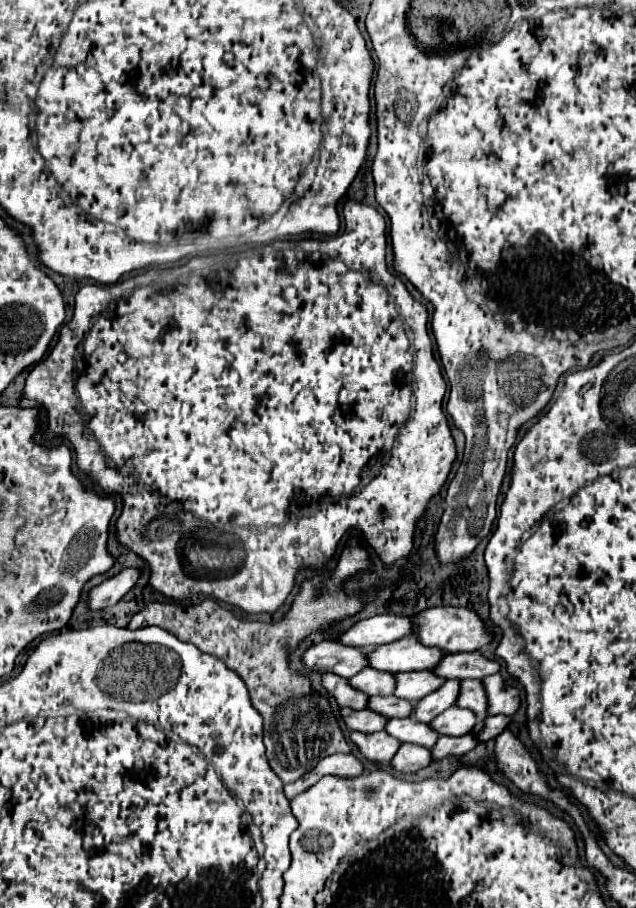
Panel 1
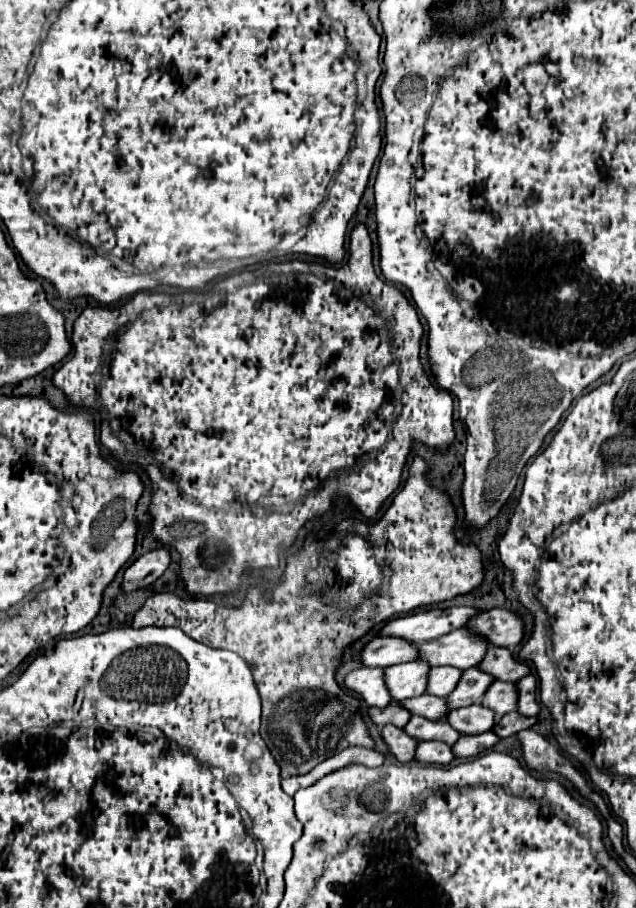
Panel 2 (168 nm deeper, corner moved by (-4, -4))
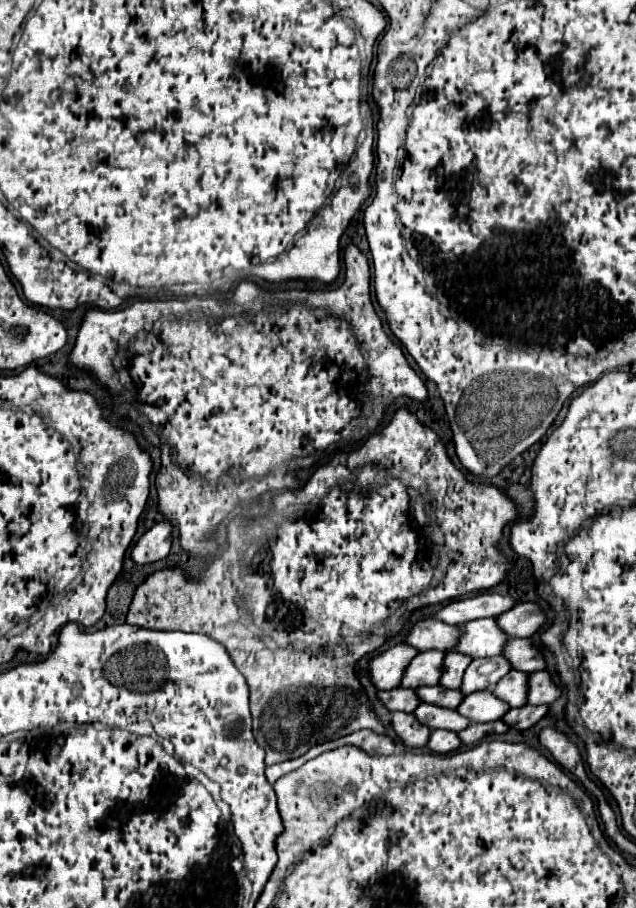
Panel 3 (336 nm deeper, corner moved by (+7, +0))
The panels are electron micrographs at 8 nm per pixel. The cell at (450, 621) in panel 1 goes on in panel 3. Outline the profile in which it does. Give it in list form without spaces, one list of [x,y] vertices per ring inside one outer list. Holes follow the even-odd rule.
[[[526,602],[516,604],[512,610],[500,614],[496,620],[500,628],[512,638],[530,638],[546,624],[546,614],[536,602]]]

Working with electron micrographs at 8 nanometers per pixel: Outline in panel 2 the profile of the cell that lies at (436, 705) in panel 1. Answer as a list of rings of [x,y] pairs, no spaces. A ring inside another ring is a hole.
[[[477,668],[465,670],[463,678],[459,680],[459,686],[447,696],[447,704],[451,706],[451,710],[461,708],[461,706],[479,704],[491,682],[493,682],[493,678]]]

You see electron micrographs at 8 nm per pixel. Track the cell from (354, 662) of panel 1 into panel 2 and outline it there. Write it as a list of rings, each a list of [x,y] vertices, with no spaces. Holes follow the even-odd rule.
[[[373,638],[361,650],[361,664],[367,668],[387,668],[417,658],[415,646],[399,638]]]

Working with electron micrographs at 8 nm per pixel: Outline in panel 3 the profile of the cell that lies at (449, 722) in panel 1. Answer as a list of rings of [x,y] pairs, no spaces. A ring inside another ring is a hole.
[[[478,690],[476,694],[468,694],[458,706],[458,712],[472,722],[500,720],[508,710],[510,706],[504,700],[496,698],[490,690]]]

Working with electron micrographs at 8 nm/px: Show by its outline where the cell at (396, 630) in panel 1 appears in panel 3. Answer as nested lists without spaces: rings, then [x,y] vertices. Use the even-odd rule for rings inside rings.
[[[478,594],[474,598],[464,598],[456,600],[442,610],[434,614],[436,620],[448,622],[448,624],[458,624],[462,626],[464,622],[478,620],[478,618],[488,618],[488,616],[500,616],[504,610],[512,608],[516,604],[514,598],[510,596],[500,596],[500,594]]]

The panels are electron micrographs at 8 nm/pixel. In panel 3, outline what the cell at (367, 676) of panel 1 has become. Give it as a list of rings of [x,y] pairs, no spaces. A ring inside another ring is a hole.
[[[428,650],[428,652],[420,652],[410,666],[404,672],[402,684],[404,688],[420,688],[420,686],[434,686],[440,680],[442,674],[442,664],[444,664],[444,656],[446,652],[440,650]]]

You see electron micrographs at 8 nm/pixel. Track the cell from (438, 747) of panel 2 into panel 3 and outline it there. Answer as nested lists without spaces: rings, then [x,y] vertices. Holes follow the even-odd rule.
[[[432,730],[432,734],[430,734],[428,750],[436,752],[436,754],[450,754],[450,752],[456,752],[460,746],[462,746],[462,742],[456,732]]]

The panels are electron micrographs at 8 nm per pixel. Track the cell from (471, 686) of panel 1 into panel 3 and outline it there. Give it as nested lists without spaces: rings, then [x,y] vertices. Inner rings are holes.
[[[510,670],[494,688],[492,692],[508,702],[512,708],[524,706],[528,698],[528,672],[520,670]]]

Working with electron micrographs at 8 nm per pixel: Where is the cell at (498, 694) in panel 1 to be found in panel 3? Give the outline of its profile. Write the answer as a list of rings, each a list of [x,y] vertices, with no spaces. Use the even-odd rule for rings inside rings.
[[[540,670],[530,674],[530,690],[528,690],[528,704],[552,704],[562,696],[562,688],[554,684],[548,670]]]

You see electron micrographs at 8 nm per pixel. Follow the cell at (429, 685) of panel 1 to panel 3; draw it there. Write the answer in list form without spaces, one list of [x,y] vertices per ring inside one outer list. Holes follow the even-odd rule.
[[[448,652],[446,660],[444,660],[444,672],[440,678],[440,684],[446,688],[460,688],[464,670],[468,668],[468,662],[472,662],[472,658],[468,658],[468,654],[460,654],[460,652]]]

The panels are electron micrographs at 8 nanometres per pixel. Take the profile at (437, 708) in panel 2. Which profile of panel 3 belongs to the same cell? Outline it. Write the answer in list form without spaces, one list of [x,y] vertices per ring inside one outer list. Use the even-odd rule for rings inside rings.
[[[436,684],[436,686],[422,686],[416,692],[418,692],[422,702],[430,702],[430,704],[444,706],[444,708],[456,708],[464,700],[464,694],[460,694],[460,690],[450,690],[450,688],[444,688],[440,684]]]

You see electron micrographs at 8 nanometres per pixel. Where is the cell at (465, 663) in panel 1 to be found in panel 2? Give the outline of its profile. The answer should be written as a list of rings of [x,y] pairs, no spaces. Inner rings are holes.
[[[491,646],[487,650],[487,656],[483,656],[483,662],[479,662],[479,666],[475,668],[487,670],[487,674],[491,674],[495,680],[505,680],[505,682],[517,682],[519,678],[529,674],[527,664],[519,662],[517,658],[511,656],[507,648],[499,646]]]

